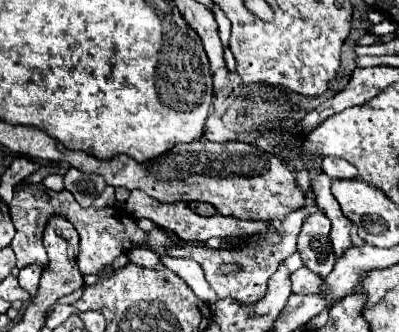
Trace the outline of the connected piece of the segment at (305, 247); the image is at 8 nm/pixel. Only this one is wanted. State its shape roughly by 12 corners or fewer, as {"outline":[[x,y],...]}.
{"outline":[[310,214],[298,234],[298,252],[306,268],[328,276],[330,220]]}

